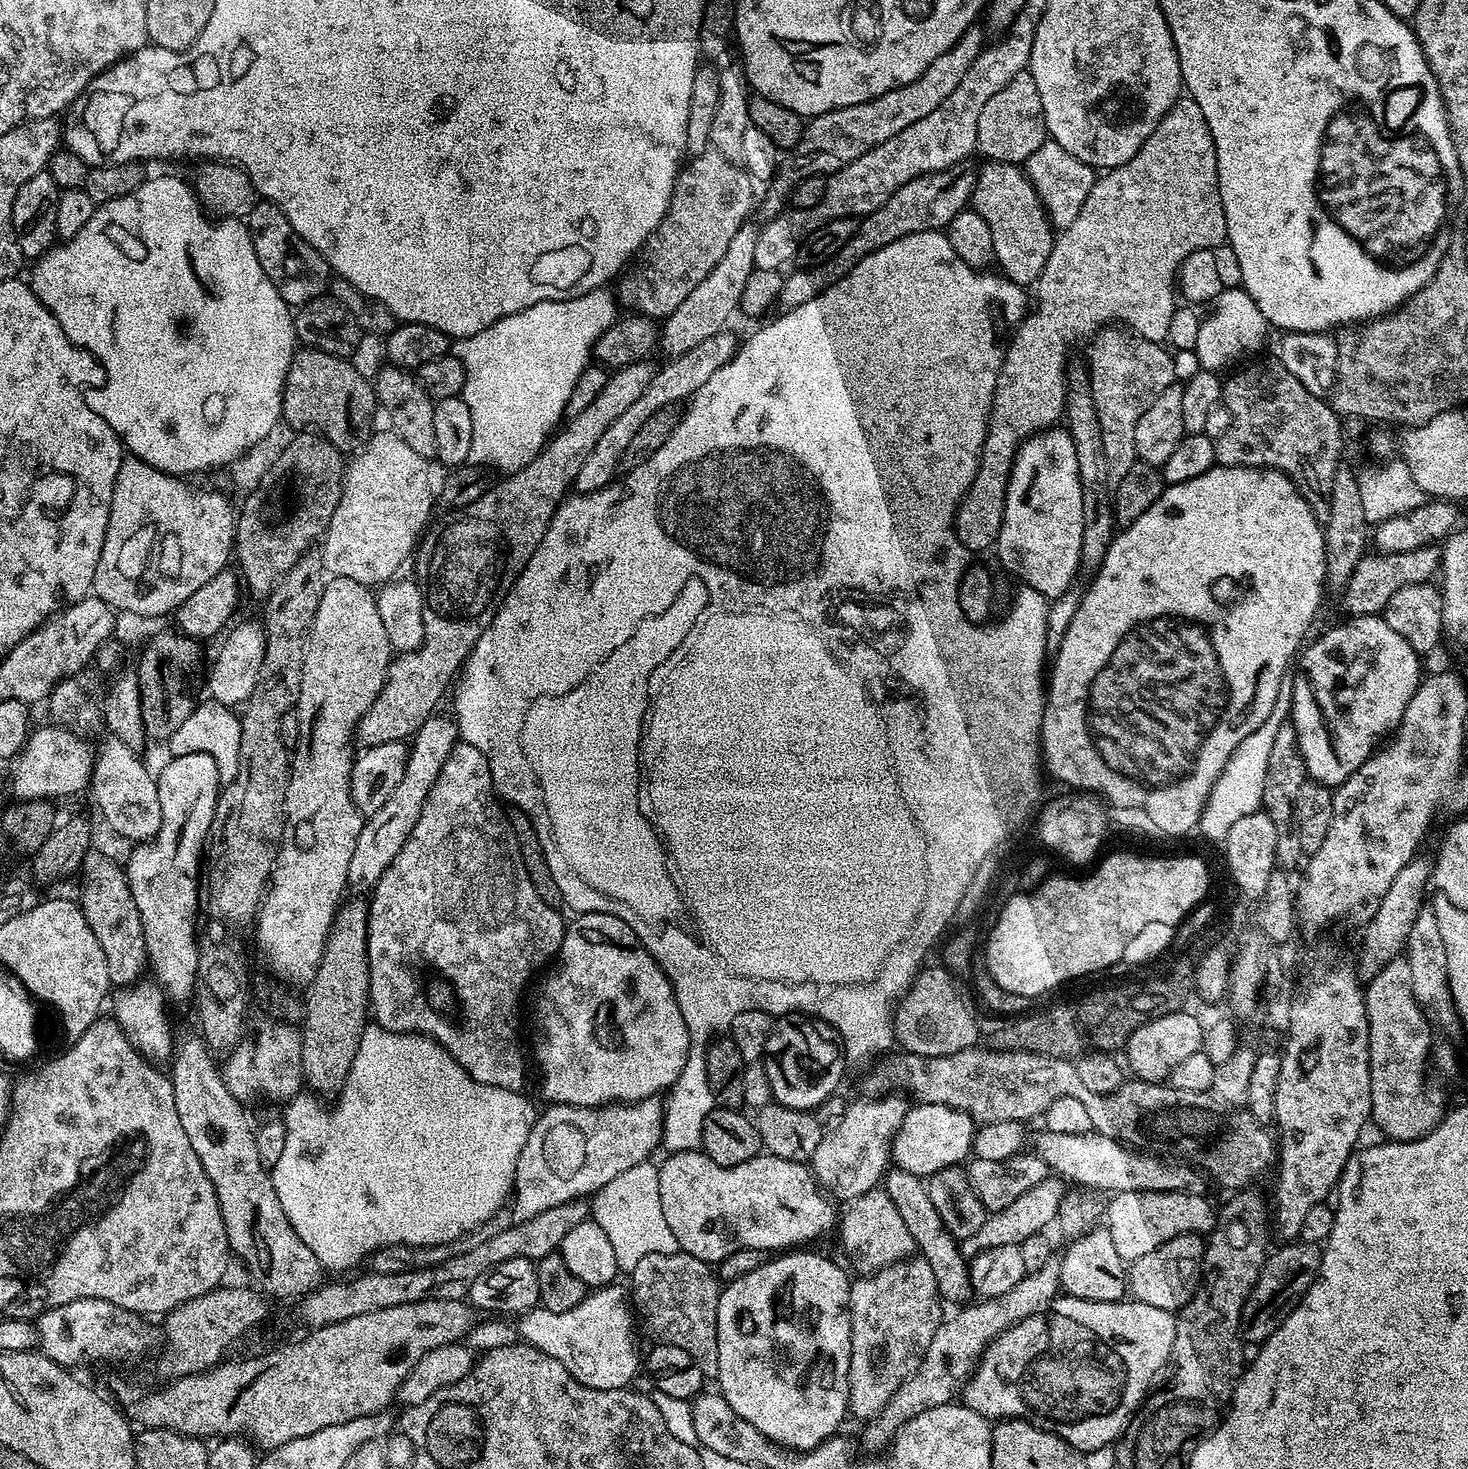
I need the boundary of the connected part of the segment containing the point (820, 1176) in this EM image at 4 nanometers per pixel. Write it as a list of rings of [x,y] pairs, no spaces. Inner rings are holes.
[[[900,1094],[860,1098],[857,1104],[849,1103],[842,1118],[825,1131],[822,1142],[818,1142],[818,1150],[814,1150],[810,1167],[819,1187],[833,1201],[854,1201],[881,1183],[890,1164],[892,1137],[902,1126],[910,1107],[909,1101],[903,1099],[908,1101]]]

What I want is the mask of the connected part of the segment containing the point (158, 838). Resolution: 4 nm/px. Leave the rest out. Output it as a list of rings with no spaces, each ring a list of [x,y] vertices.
[[[190,753],[181,756],[173,756],[168,760],[169,764],[165,766],[156,776],[156,789],[158,790],[158,802],[162,806],[162,822],[158,826],[156,835],[147,842],[140,842],[135,845],[136,848],[128,856],[128,864],[126,863],[126,875],[128,885],[130,886],[130,894],[134,898],[134,906],[138,906],[138,914],[142,922],[142,930],[146,938],[146,950],[148,951],[148,968],[150,972],[156,975],[158,983],[164,987],[164,992],[168,996],[173,996],[176,1000],[184,1000],[193,995],[196,991],[196,971],[198,970],[198,958],[200,957],[200,944],[196,940],[196,911],[201,911],[202,896],[200,900],[200,859],[204,856],[204,839],[210,836],[213,831],[212,819],[216,813],[216,800],[220,797],[222,783],[219,778],[219,768],[215,765],[214,758],[210,753]]]

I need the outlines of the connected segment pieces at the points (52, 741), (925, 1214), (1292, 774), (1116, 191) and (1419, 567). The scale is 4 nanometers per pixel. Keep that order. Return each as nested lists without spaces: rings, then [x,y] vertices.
[[[51,724],[46,728],[37,727],[28,737],[28,742],[24,746],[24,751],[15,757],[12,768],[12,792],[19,801],[40,800],[43,798],[53,798],[52,796],[70,796],[89,787],[92,776],[92,766],[94,763],[94,752],[82,740],[79,735],[72,736],[68,728],[58,724]]]
[[[893,1167],[883,1177],[882,1190],[888,1195],[890,1202],[894,1202],[898,1214],[902,1214],[902,1222],[906,1222],[906,1230],[910,1230],[910,1238],[914,1238],[916,1243],[916,1252],[928,1263],[930,1270],[934,1270],[941,1301],[948,1303],[949,1300],[952,1306],[963,1305],[973,1295],[969,1267],[960,1252],[959,1243],[946,1230],[938,1210],[934,1210],[934,1202],[930,1202],[925,1181],[919,1176]]]
[[[1287,720],[1280,726],[1277,735],[1275,735],[1273,747],[1271,747],[1262,798],[1263,809],[1271,816],[1278,834],[1275,850],[1276,862],[1284,870],[1292,870],[1292,867],[1304,856],[1300,848],[1299,835],[1294,830],[1293,818],[1293,808],[1298,791],[1300,786],[1308,780],[1305,762],[1301,756],[1300,747],[1297,745],[1297,738],[1292,721]]]
[[[1184,94],[1174,102],[1174,106],[1164,115],[1162,122],[1158,122],[1154,134],[1150,134],[1150,138],[1146,138],[1142,150],[1138,150],[1138,154],[1134,154],[1134,158],[1130,158],[1130,162],[1126,162],[1117,168],[1107,169],[1097,179],[1093,189],[1090,190],[1089,197],[1086,198],[1086,202],[1082,203],[1082,208],[1078,211],[1077,220],[1068,228],[1063,229],[1052,241],[1050,258],[1034,285],[1034,291],[1036,291],[1036,309],[1032,313],[1029,311],[1019,321],[1021,324],[1016,328],[1016,337],[1006,346],[1004,361],[1000,367],[998,382],[996,383],[994,398],[992,399],[992,413],[988,415],[988,437],[985,438],[984,445],[980,451],[980,469],[974,478],[972,489],[969,490],[968,495],[964,497],[964,501],[960,504],[959,510],[956,511],[956,537],[963,542],[969,553],[984,552],[987,548],[989,551],[995,545],[998,538],[998,530],[1002,526],[1002,514],[1004,513],[1004,503],[1006,502],[1008,479],[1010,478],[1012,463],[1016,457],[1016,452],[1020,449],[1020,445],[1029,436],[1034,435],[1034,433],[1043,432],[1045,428],[1053,427],[1059,421],[1056,419],[1059,416],[1061,419],[1065,415],[1066,397],[1068,395],[1068,385],[1066,383],[1066,365],[1069,363],[1068,344],[1076,344],[1079,340],[1086,339],[1087,336],[1089,338],[1095,337],[1101,328],[1111,325],[1113,322],[1119,322],[1123,327],[1135,333],[1135,335],[1147,340],[1157,342],[1167,341],[1170,318],[1178,307],[1178,292],[1174,287],[1177,283],[1177,269],[1192,251],[1202,250],[1203,248],[1216,249],[1225,243],[1227,238],[1228,227],[1226,226],[1226,214],[1222,210],[1222,194],[1218,186],[1218,158],[1214,150],[1214,138],[1210,134],[1210,126],[1206,126],[1206,118],[1203,116],[1198,102],[1194,102],[1191,96]]]
[[[1427,544],[1418,550],[1410,550],[1402,554],[1366,554],[1354,566],[1354,574],[1350,574],[1350,582],[1346,582],[1342,593],[1344,608],[1349,617],[1379,616],[1394,598],[1402,586],[1427,584],[1439,573],[1441,549],[1436,544]]]

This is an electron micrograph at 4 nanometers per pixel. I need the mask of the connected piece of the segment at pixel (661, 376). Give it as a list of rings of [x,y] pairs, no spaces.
[[[725,330],[714,334],[714,338],[706,338],[706,342],[698,342],[698,346],[694,346],[694,350],[669,359],[668,365],[661,372],[659,369],[653,375],[646,394],[642,394],[642,398],[638,398],[638,402],[634,402],[634,406],[630,406],[630,410],[626,410],[626,414],[618,414],[618,418],[614,418],[614,422],[610,422],[610,426],[606,426],[606,434],[602,434],[602,438],[598,438],[594,451],[586,457],[586,462],[582,462],[582,470],[578,470],[578,478],[574,481],[577,493],[597,492],[600,488],[608,487],[610,481],[615,477],[612,475],[618,472],[626,446],[633,441],[634,434],[641,429],[642,424],[655,411],[662,410],[668,405],[675,405],[677,402],[681,402],[680,400],[687,401],[695,396],[699,388],[706,386],[706,381],[716,371],[722,370],[722,366],[726,366],[726,362],[732,360],[732,357],[736,355],[738,340],[735,340],[730,333],[731,331]]]

